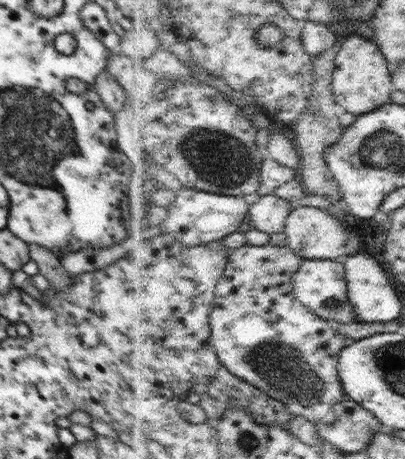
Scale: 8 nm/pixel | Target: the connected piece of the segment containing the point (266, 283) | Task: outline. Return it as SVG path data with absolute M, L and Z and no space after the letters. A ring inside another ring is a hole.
M248 242L242 248L231 249L228 270L220 280L215 310L211 314L213 344L223 365L270 396L298 407L312 407L320 403L332 407L346 398L347 389L340 376L339 365L342 352L351 340L339 331L337 321L327 321L316 314L295 293L295 276L304 259L289 244L259 247Z

